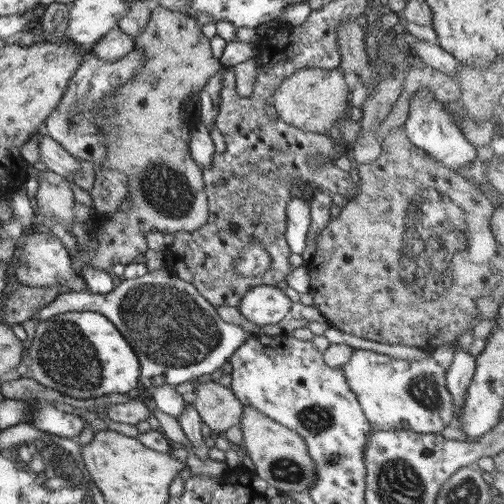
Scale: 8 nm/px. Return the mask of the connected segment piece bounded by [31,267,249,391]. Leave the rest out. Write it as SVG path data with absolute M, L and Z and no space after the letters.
M165 267L147 271L137 278L122 279L107 294L93 294L87 290L63 292L35 310L31 320L39 322L61 312L81 310L102 314L131 346L139 362L138 383L143 391L155 386L175 386L212 373L249 335L240 326L223 322L214 306L191 283L167 273Z

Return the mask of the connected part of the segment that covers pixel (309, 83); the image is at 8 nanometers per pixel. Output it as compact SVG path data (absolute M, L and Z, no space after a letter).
M301 68L283 79L273 91L273 106L279 119L304 131L324 135L333 123L348 116L350 90L343 80L340 68L325 70Z

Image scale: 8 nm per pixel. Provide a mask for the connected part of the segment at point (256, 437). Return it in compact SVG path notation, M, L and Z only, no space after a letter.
M243 407L243 415L237 425L240 426L242 433L241 449L249 455L249 459L255 465L256 478L284 493L307 493L307 490L315 484L313 460L307 453L303 437L299 437L297 432L263 417L263 414L251 407Z

